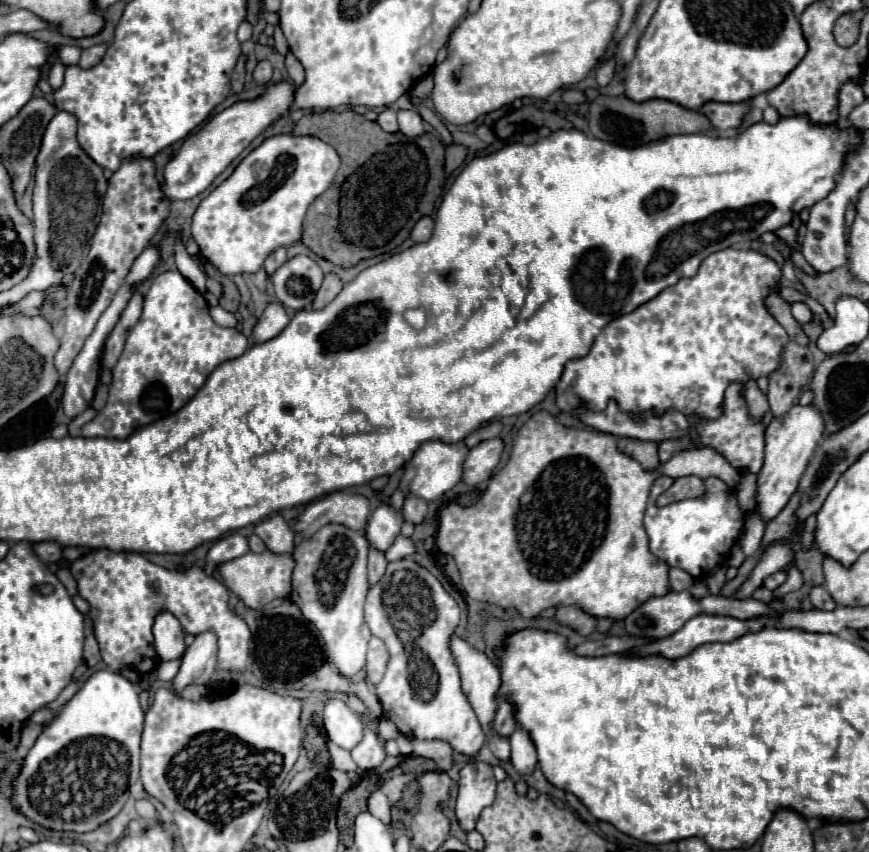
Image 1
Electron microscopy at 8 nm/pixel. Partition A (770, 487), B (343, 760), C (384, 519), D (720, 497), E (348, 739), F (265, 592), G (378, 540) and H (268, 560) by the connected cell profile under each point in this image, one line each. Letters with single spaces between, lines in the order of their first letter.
A
B
C G
D
E
F H

